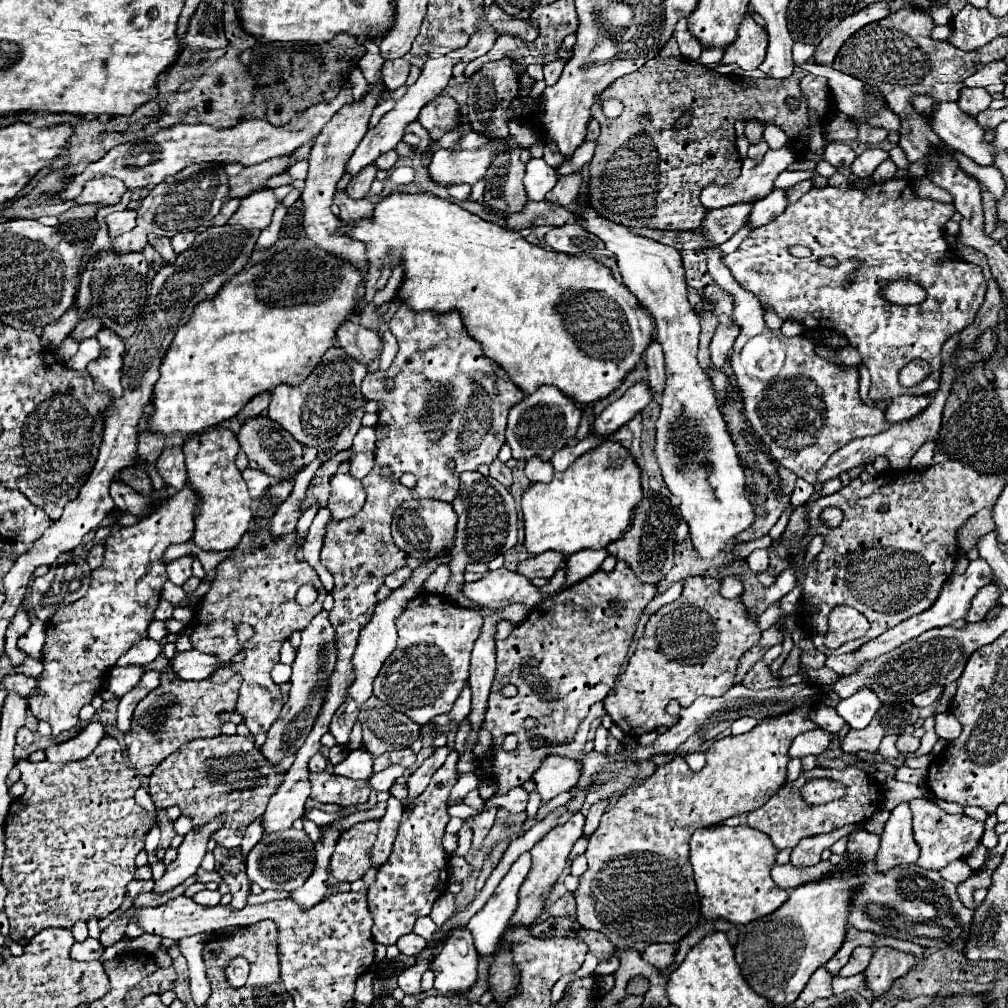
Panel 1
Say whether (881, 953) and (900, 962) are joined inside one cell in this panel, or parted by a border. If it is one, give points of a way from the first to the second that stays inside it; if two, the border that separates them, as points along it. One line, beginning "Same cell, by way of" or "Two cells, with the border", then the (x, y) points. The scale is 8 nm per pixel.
Same cell, by way of (893, 955)

